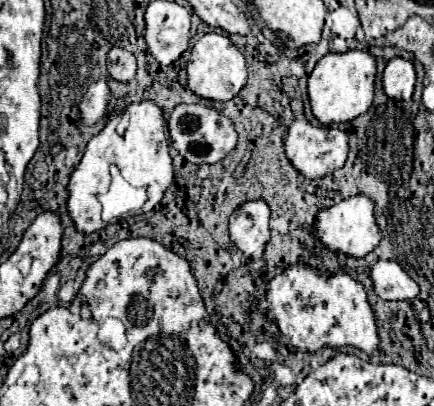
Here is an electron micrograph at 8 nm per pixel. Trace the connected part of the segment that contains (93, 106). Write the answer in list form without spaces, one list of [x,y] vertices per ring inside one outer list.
[[[104,78],[90,84],[90,88],[84,94],[82,104],[80,104],[84,124],[94,124],[94,122],[102,120],[106,114],[108,100],[110,100],[110,88],[108,88],[108,82]]]

